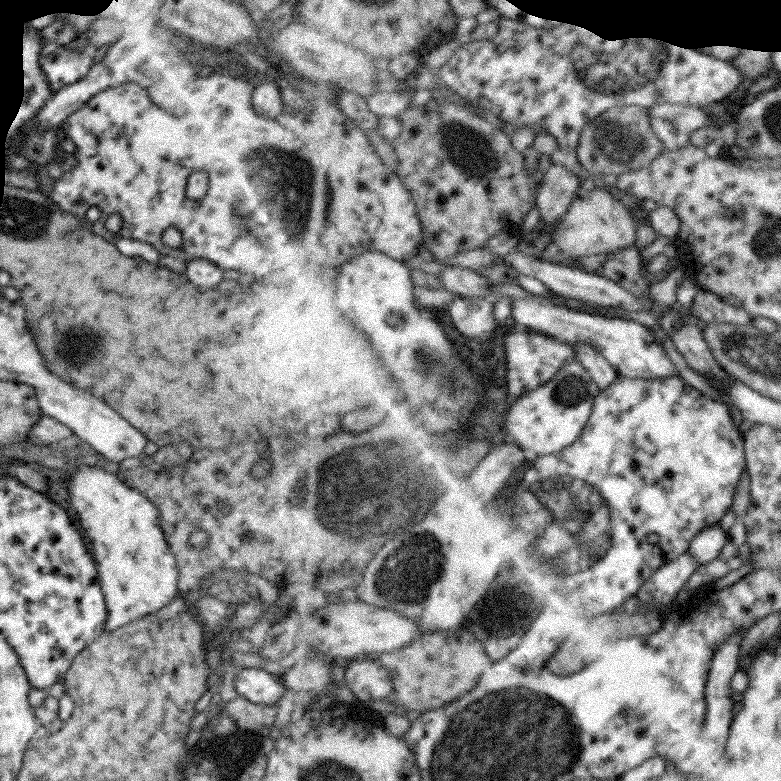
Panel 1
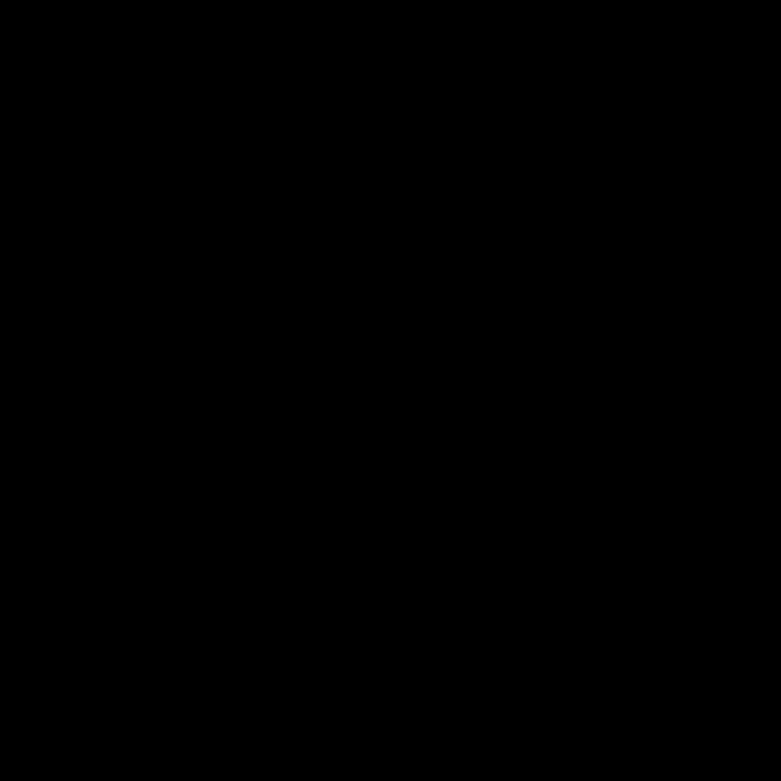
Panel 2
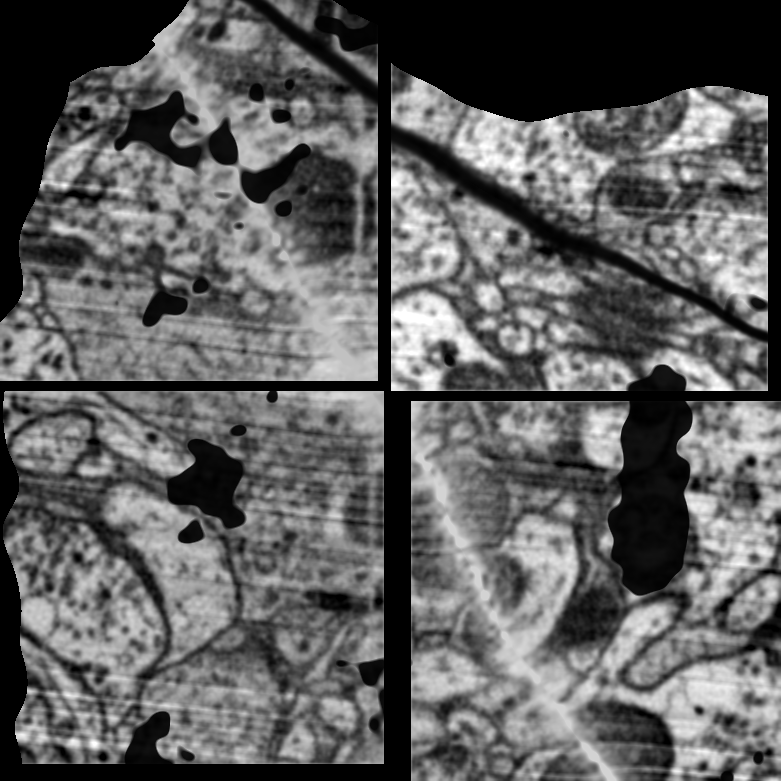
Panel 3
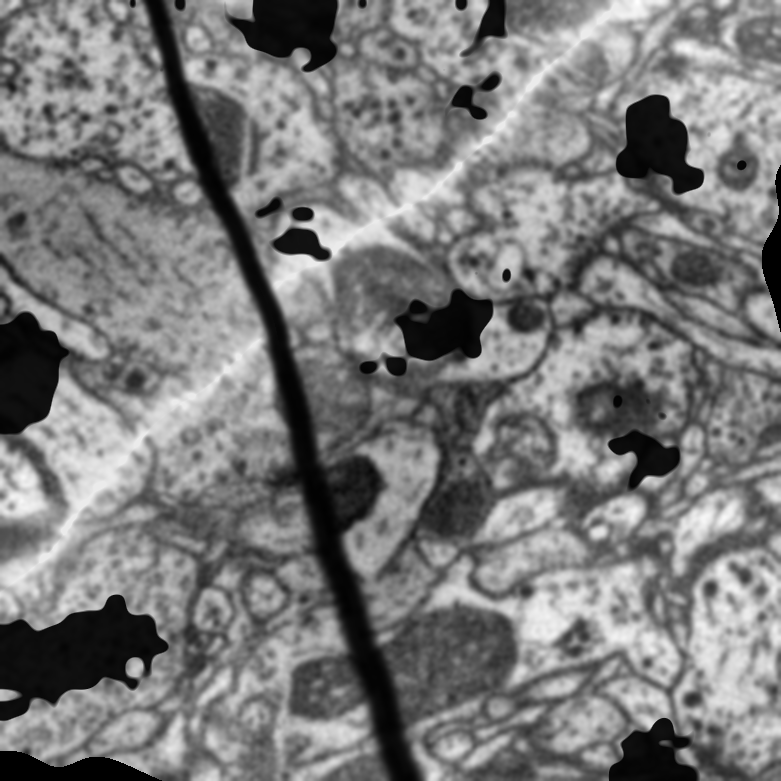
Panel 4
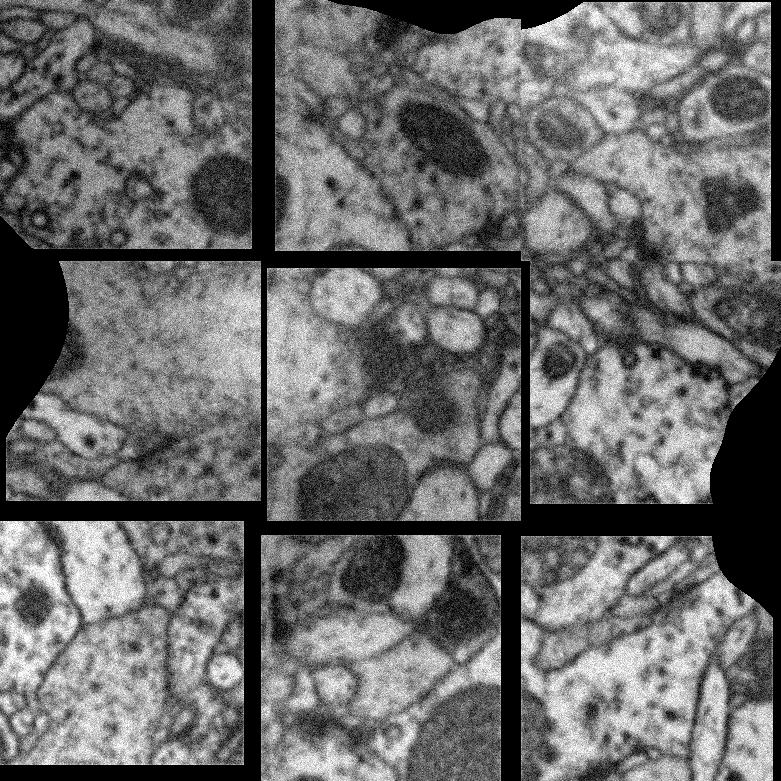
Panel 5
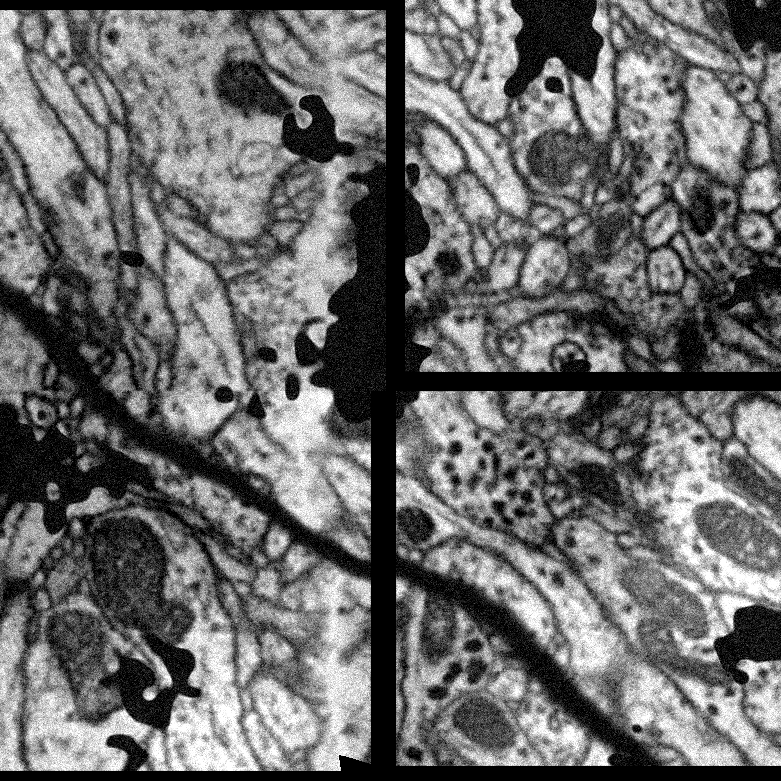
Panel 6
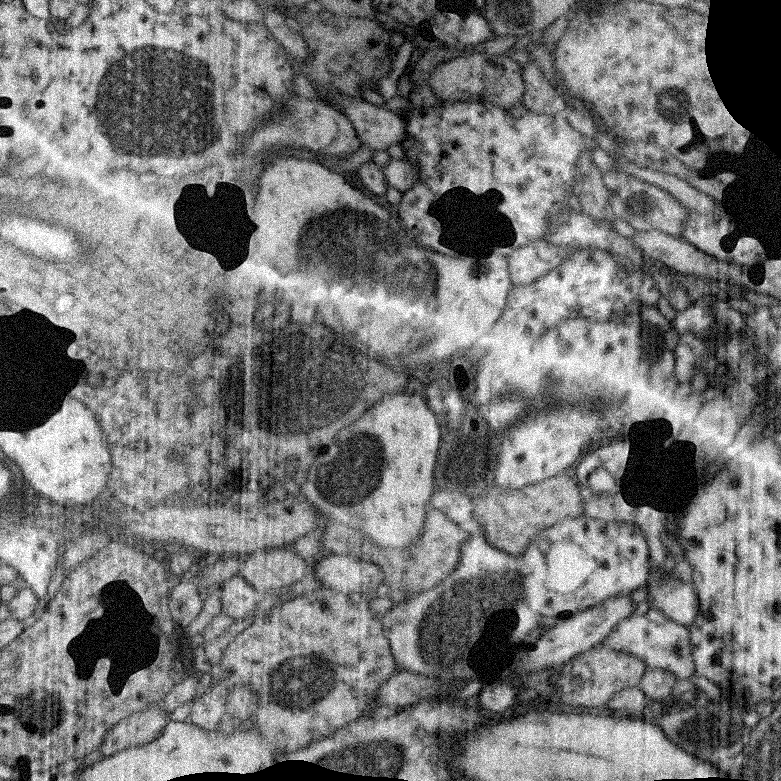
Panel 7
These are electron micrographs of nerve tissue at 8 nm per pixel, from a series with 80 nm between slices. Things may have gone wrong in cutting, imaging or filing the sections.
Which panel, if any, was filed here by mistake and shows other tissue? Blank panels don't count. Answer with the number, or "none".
6

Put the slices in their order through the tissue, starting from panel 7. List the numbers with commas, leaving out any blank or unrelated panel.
7, 4, 3, 1, 5

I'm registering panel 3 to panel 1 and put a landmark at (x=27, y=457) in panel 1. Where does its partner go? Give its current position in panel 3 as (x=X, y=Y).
(x=86, y=491)

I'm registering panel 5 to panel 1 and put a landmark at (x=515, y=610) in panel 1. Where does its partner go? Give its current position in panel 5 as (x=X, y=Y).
(x=478, y=607)

